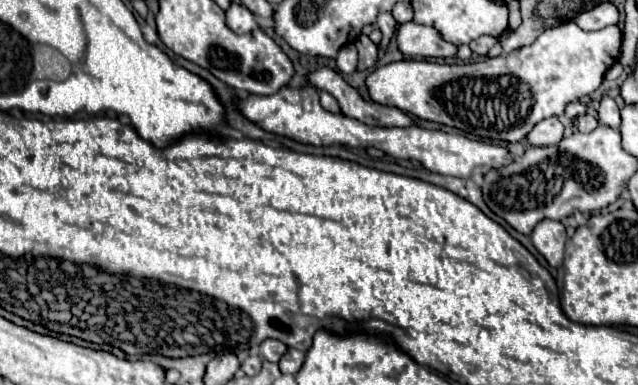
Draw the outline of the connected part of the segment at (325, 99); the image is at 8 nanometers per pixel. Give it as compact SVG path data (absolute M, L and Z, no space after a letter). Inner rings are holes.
M321 92L319 96L321 96L321 100L319 100L319 102L321 102L321 106L323 106L327 112L333 112L333 114L343 114L343 112L341 112L341 108L339 108L339 102L337 102L337 100L335 100L329 92Z

